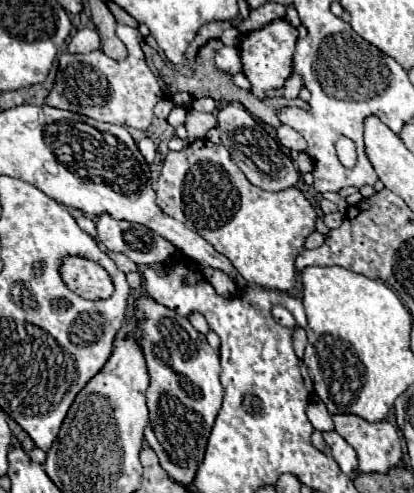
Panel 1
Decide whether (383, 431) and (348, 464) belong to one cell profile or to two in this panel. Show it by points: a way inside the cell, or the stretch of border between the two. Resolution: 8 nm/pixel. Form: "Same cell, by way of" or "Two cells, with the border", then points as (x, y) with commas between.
Two cells, with the border (334, 429), (355, 449), (358, 458), (357, 472)

